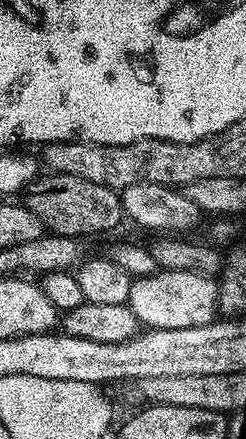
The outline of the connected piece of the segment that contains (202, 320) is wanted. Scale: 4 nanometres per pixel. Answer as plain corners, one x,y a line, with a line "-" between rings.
163,271
149,275
147,278
136,278
131,287
128,305
137,321
150,330
197,328
199,325
209,324
214,320
219,303
218,284
210,277
190,271

